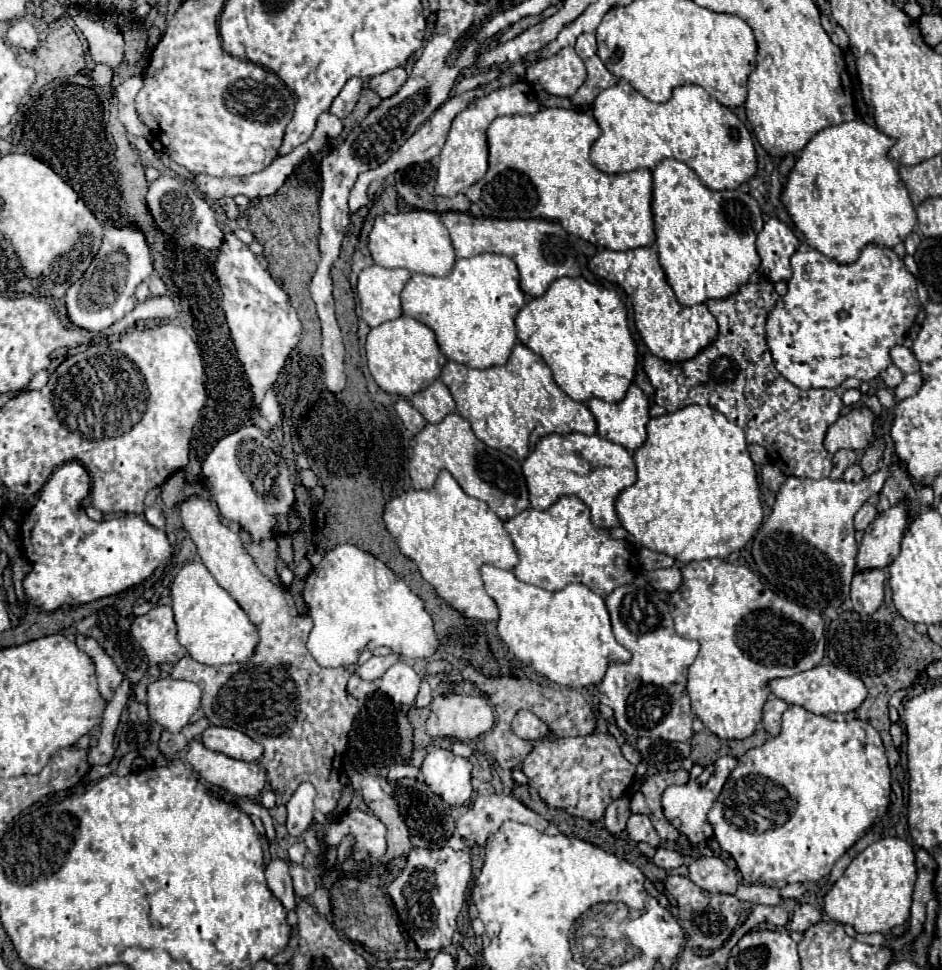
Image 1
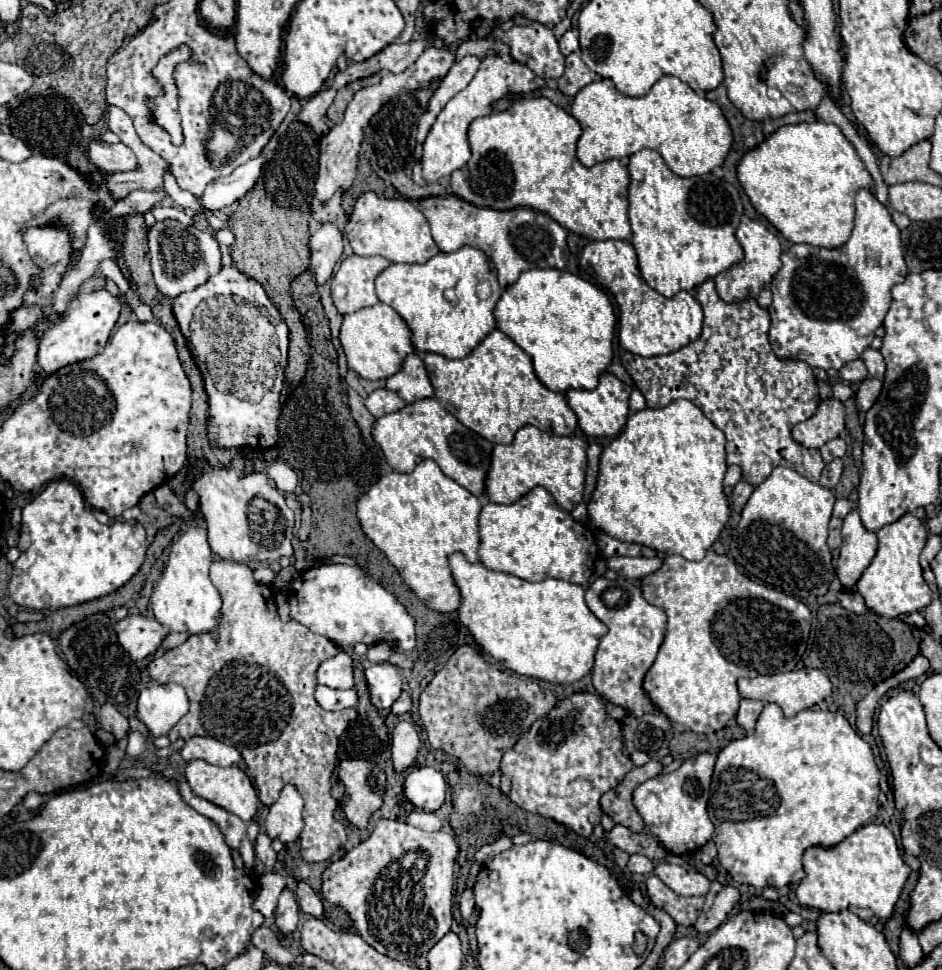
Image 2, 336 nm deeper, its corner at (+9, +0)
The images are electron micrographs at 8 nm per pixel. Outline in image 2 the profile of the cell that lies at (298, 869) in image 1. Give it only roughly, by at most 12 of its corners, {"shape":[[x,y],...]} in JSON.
{"shape":[[285,888],[275,910],[275,926],[285,938],[297,930],[297,900]]}

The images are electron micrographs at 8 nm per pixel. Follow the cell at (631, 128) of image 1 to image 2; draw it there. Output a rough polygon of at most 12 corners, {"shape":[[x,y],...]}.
{"shape":[[675,76],[639,98],[597,80],[577,92],[577,158],[643,148],[689,178],[733,142],[721,108]]}

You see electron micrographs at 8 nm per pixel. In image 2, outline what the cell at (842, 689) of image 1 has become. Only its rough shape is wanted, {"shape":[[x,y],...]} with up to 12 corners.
{"shape":[[821,670],[741,678],[739,694],[787,718],[831,694]]}

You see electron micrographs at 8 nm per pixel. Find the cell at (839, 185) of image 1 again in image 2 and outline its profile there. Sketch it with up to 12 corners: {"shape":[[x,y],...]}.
{"shape":[[785,124],[737,178],[789,242],[839,248],[873,178],[835,124]]}

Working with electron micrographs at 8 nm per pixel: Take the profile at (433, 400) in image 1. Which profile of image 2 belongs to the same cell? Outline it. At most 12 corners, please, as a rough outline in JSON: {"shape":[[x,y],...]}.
{"shape":[[415,352],[387,378],[407,404],[433,396],[425,364]]}

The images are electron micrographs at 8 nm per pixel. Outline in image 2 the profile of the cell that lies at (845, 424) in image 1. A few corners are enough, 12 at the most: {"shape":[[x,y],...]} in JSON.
{"shape":[[821,400],[793,426],[793,440],[821,448],[845,430],[845,406]]}

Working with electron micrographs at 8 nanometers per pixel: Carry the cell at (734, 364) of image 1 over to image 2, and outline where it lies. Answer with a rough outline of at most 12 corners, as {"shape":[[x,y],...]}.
{"shape":[[695,286],[685,348],[621,356],[649,408],[691,400],[759,486],[775,466],[817,482],[791,428],[819,406],[781,360],[769,312]]}

